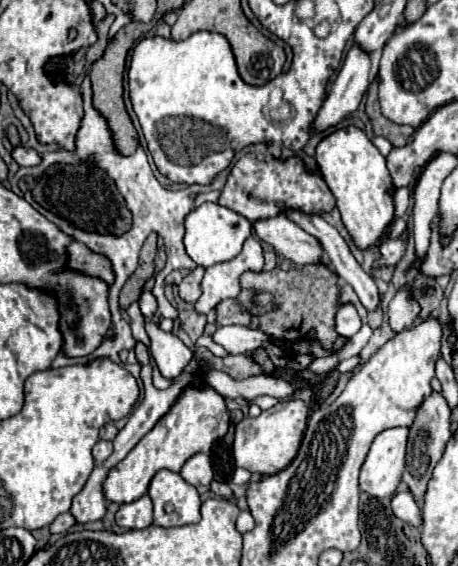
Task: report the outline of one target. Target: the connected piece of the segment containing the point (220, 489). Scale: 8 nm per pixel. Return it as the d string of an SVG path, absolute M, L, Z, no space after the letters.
M212 481L210 489L212 489L212 493L214 493L214 495L218 495L218 497L224 497L224 499L230 499L230 501L234 501L234 497L232 497L232 489L230 489L230 485L228 485L228 483Z

